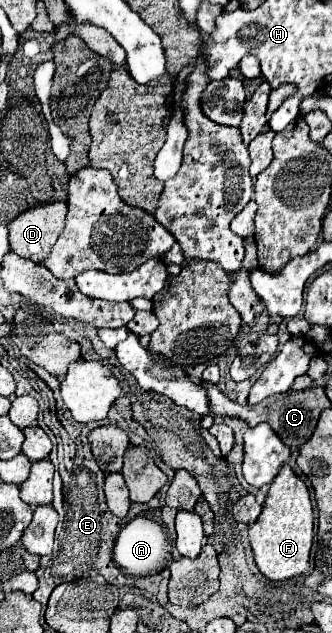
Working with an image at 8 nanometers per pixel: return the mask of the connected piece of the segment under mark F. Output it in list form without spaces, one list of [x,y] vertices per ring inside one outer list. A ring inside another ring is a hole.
[[[285,464],[271,482],[263,502],[263,512],[249,524],[249,544],[257,568],[269,580],[287,580],[309,570],[309,552],[313,544],[313,506],[305,482]]]

